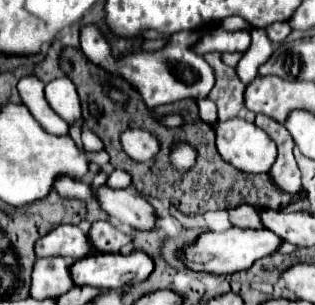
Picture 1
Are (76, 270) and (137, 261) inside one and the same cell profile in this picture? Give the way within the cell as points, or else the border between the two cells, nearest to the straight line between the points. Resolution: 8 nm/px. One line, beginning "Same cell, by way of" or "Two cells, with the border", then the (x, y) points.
Same cell, by way of (89, 275)

